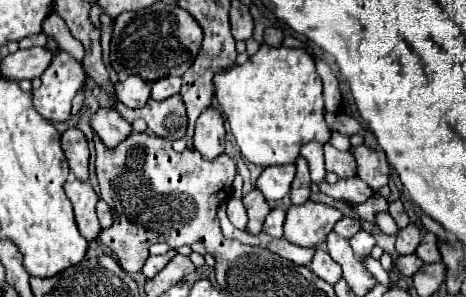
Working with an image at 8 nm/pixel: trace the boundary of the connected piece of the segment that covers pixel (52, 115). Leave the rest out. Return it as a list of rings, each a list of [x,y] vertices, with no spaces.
[[[58,50],[40,80],[42,86],[32,90],[32,104],[36,112],[50,122],[68,120],[72,98],[86,84],[86,72],[82,64],[68,52]]]

